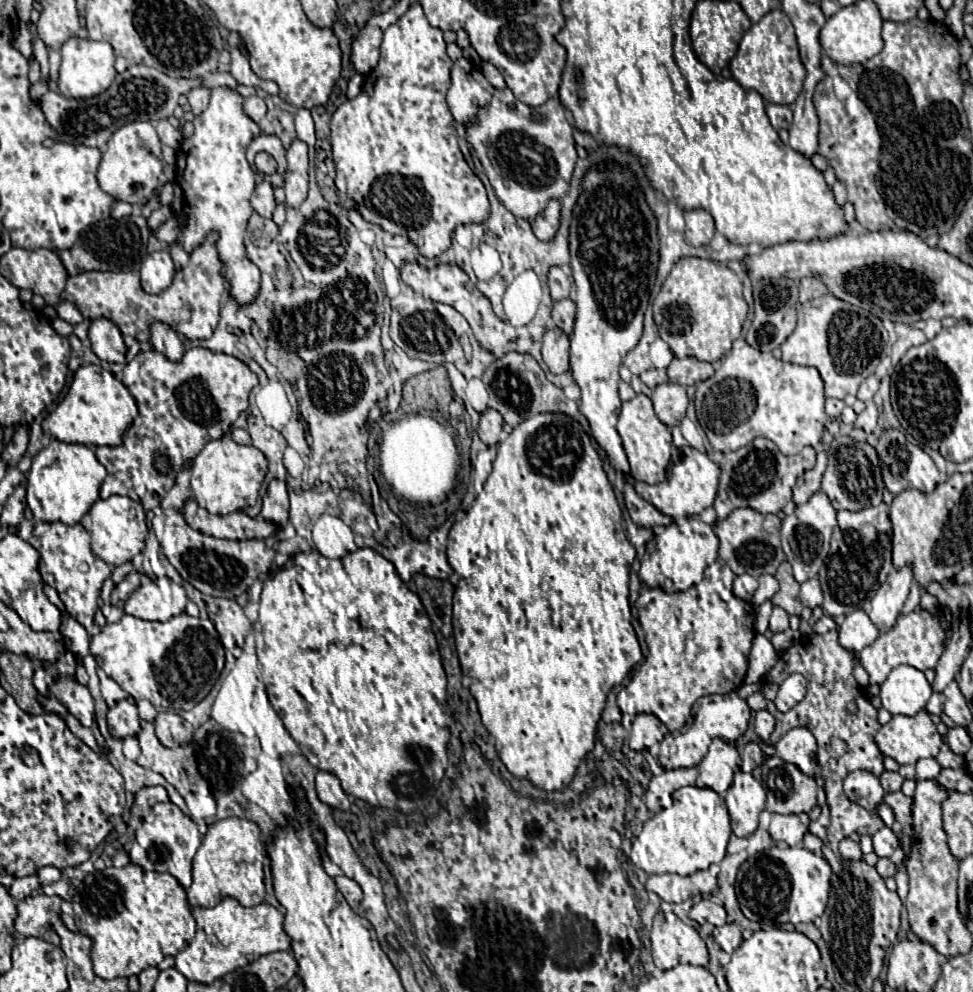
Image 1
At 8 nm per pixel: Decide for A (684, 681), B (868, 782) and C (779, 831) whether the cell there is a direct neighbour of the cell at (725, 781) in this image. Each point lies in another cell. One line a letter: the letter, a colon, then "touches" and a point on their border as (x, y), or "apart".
A: apart
B: apart
C: apart

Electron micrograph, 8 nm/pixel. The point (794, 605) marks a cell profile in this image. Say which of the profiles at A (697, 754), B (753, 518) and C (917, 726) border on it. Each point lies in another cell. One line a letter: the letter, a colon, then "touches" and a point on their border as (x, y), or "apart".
A: apart
B: touches (778, 566)
C: apart

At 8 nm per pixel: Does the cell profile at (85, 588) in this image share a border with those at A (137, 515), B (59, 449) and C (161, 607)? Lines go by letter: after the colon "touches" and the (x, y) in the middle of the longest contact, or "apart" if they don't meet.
A: touches (94, 552)
B: touches (58, 521)
C: apart

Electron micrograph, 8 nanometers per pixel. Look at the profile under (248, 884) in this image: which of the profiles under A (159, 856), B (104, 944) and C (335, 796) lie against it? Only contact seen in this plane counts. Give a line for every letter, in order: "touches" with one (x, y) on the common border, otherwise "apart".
A: touches (191, 863)
B: touches (187, 899)
C: apart

